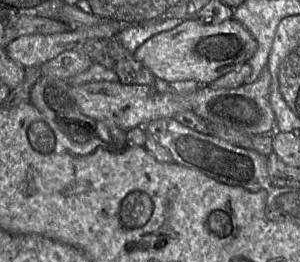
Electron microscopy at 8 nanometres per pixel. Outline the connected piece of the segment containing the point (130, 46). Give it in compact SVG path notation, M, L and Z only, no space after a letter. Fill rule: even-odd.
M169 18L151 25L125 25L115 37L127 50L135 54L146 41L160 33L174 29L184 21L183 19Z

